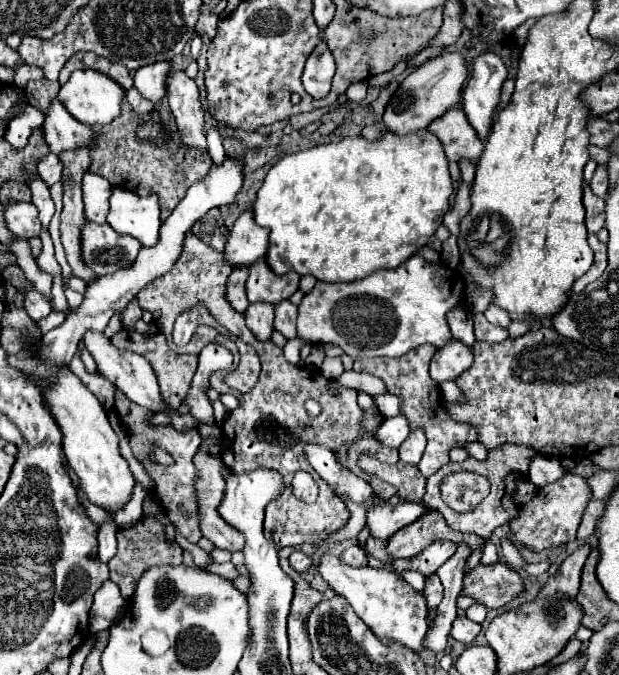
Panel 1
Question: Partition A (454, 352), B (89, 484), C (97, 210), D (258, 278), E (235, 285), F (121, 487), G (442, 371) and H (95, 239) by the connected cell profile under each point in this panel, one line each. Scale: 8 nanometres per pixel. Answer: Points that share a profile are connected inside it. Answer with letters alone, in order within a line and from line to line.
A G
B F
C
D
E
H

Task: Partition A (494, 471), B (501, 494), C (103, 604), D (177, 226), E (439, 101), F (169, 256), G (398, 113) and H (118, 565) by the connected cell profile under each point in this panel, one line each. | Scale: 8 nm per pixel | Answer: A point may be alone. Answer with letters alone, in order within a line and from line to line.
A B
C
D F
E G
H

